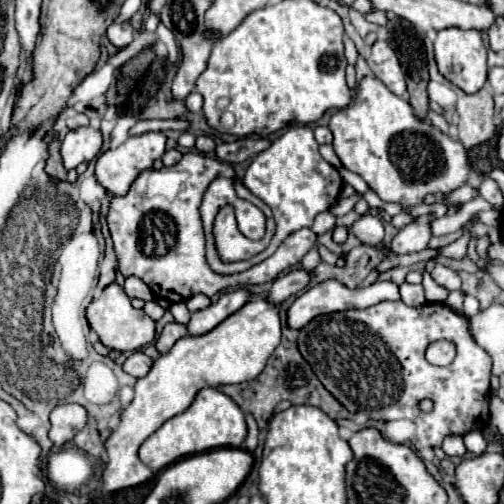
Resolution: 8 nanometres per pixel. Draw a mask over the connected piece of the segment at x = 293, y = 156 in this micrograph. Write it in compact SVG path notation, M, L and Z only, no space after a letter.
M296 125L296 127L290 127L286 133L282 133L266 151L258 153L242 183L260 199L264 199L264 203L272 209L274 213L274 219L276 219L276 233L270 245L251 259L244 261L222 261L218 249L216 249L216 241L214 241L214 220L217 213L227 205L234 205L236 209L236 219L238 219L238 229L248 237L248 239L260 239L264 235L264 225L266 225L266 217L264 213L248 203L248 201L242 201L236 197L234 193L234 183L232 179L224 179L224 177L218 177L214 179L214 183L210 183L210 187L206 189L206 193L202 199L200 206L200 215L202 219L203 229L206 231L206 259L210 263L210 267L218 273L239 273L246 271L250 267L262 262L272 255L279 245L294 231L302 229L302 227L310 227L316 213L320 211L326 211L336 199L338 199L338 193L342 189L342 177L340 173L322 159L322 155L318 153L318 143L314 139L314 133L308 125Z

